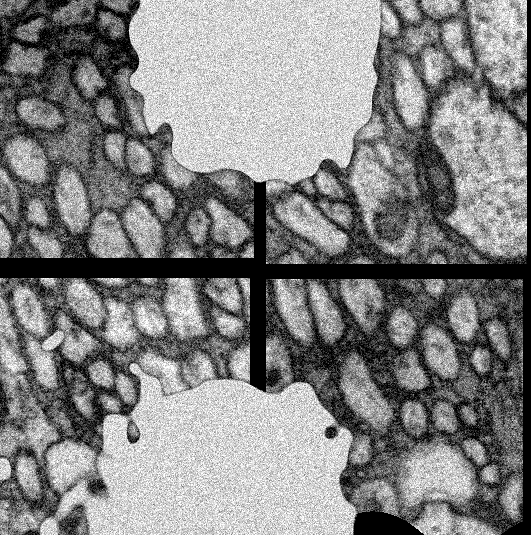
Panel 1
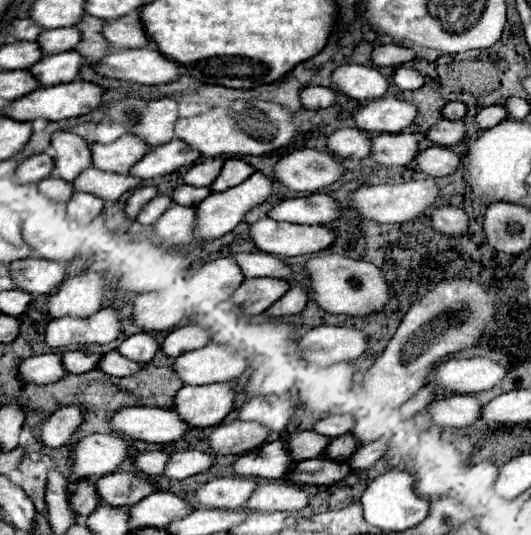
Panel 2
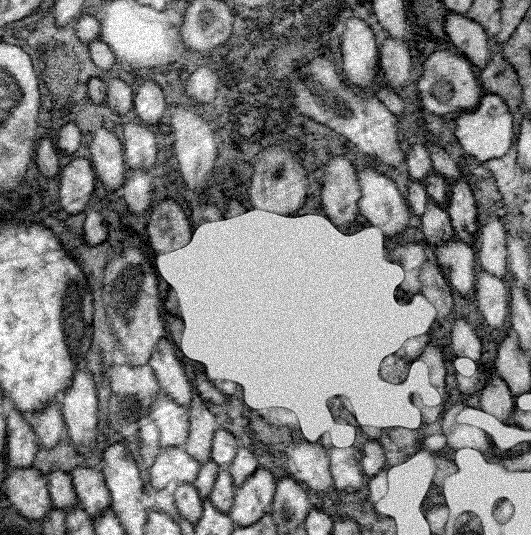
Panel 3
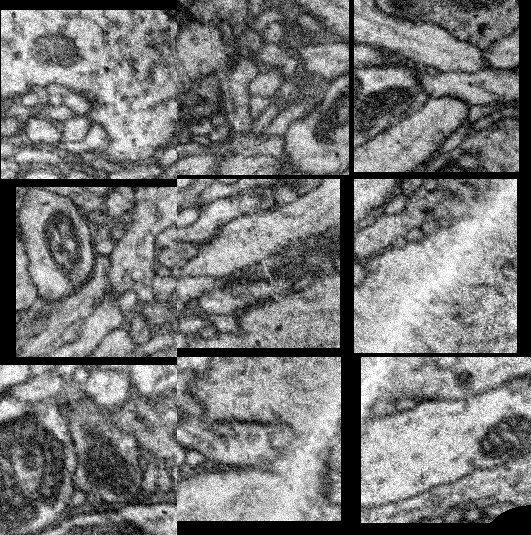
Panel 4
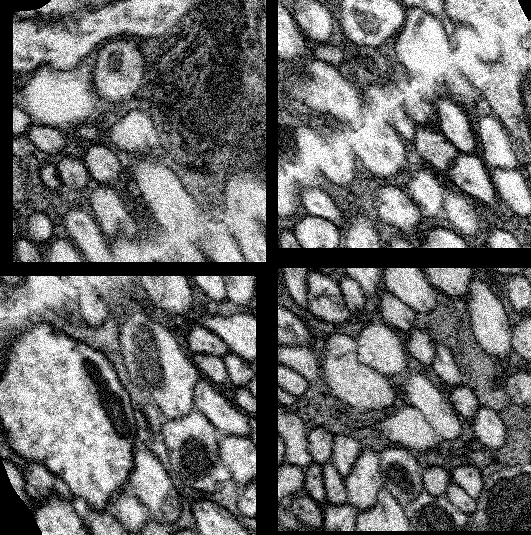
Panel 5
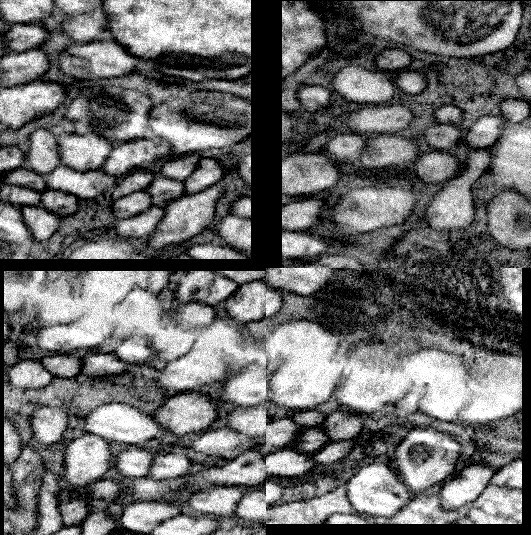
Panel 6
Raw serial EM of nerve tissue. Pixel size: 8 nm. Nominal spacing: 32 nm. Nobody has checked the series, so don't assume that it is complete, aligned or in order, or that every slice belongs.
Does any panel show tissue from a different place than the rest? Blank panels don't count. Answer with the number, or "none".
4

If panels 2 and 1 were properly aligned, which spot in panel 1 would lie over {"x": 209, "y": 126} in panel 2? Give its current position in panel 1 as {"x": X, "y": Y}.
{"x": 374, "y": 171}

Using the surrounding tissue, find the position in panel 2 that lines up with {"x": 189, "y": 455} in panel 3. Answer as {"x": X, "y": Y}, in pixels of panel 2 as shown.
{"x": 78, "y": 171}

